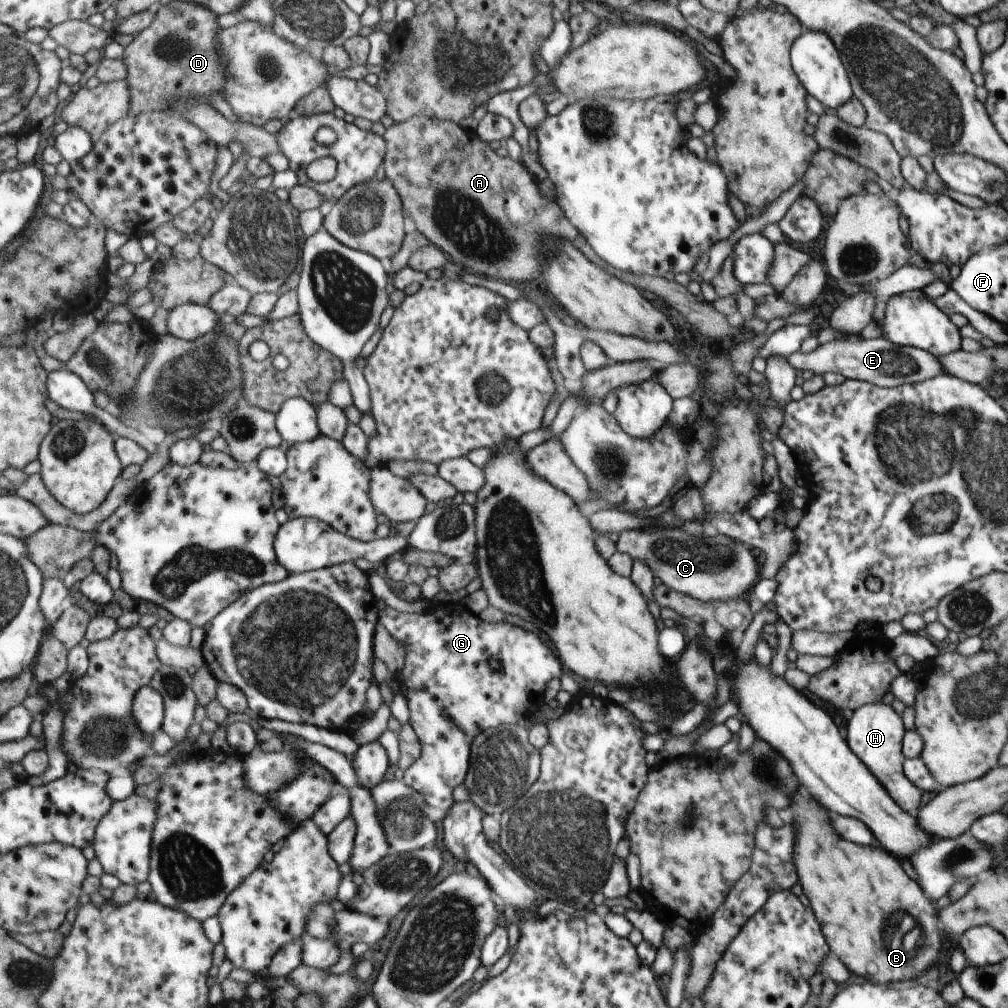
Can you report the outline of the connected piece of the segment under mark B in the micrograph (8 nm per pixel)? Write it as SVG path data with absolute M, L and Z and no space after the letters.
M795 792L795 804L791 804L791 812L797 826L792 860L802 894L809 900L808 906L819 922L829 951L849 968L848 972L868 984L887 987L897 982L913 981L933 967L941 950L941 934L937 928L935 910L919 886L905 876L899 862L879 848L855 846L839 838L829 828L825 810L807 796L799 796Z

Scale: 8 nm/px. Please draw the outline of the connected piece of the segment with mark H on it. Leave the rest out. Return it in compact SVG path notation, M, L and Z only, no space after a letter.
M868 703L847 714L843 731L846 734L845 742L849 750L867 768L867 771L876 779L876 782L887 792L893 803L911 817L917 815L921 790L902 772L901 741L905 730L901 726L899 714L889 706L879 703Z

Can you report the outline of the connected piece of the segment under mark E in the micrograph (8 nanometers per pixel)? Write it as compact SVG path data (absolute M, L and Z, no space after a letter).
M851 335L848 339L840 339L819 345L810 354L796 351L786 355L784 360L800 371L811 371L813 375L826 372L839 373L844 379L866 381L877 387L895 387L904 383L917 383L927 378L944 374L936 358L929 352L906 346L896 346L882 337L863 340Z

